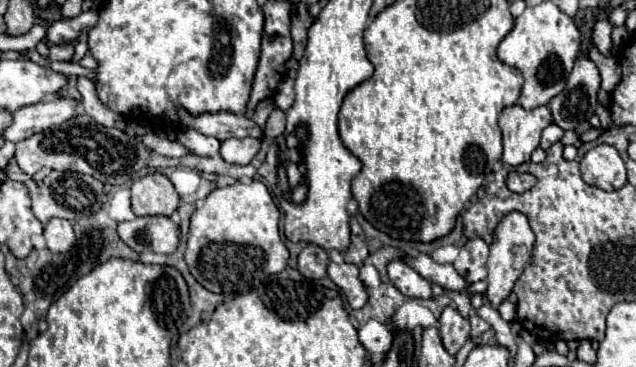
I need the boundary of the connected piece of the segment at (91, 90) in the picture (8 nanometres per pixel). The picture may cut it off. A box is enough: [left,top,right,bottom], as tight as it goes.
[77,77,128,129]

